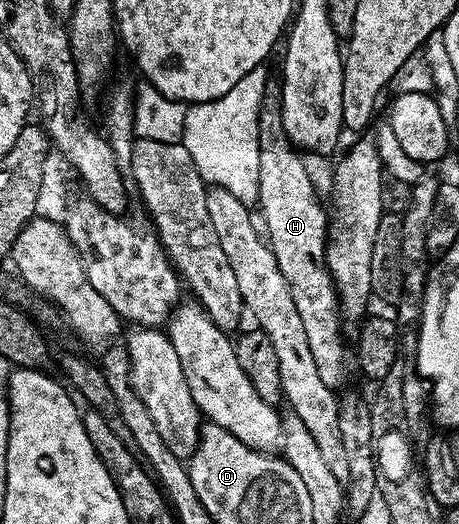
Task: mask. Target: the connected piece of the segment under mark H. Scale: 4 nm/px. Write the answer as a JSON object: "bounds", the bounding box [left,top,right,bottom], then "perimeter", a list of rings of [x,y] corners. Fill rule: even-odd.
{"bounds":[256,79,352,390],"perimeter":[[[274,79],[267,80],[260,103],[258,142],[260,183],[256,209],[262,212],[264,237],[272,255],[276,255],[280,275],[284,275],[292,291],[292,303],[304,323],[308,348],[312,351],[316,369],[320,371],[320,379],[324,379],[330,389],[337,390],[338,384],[346,377],[346,364],[349,361],[351,364],[352,353],[346,350],[346,341],[342,338],[344,321],[338,307],[338,291],[334,288],[330,268],[326,265],[328,209],[322,206],[323,198],[314,190],[302,157],[288,139],[288,131],[284,131],[282,87]]]}

